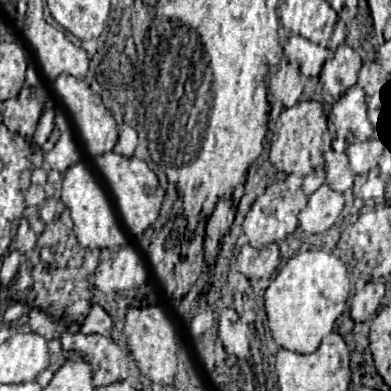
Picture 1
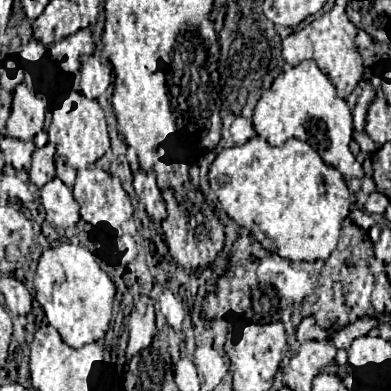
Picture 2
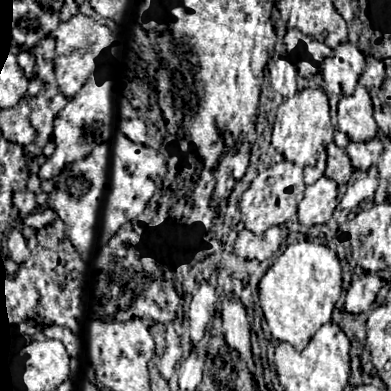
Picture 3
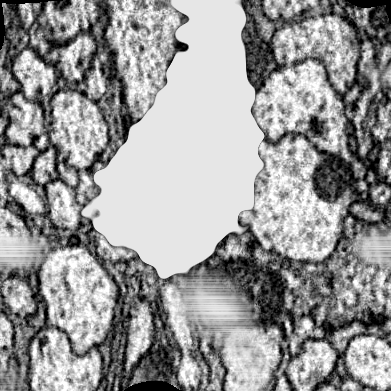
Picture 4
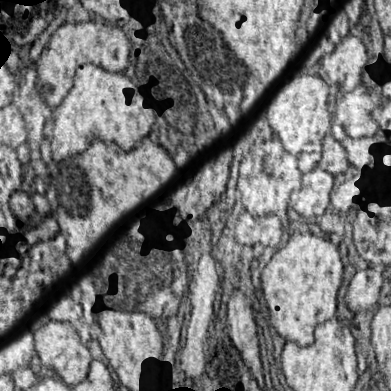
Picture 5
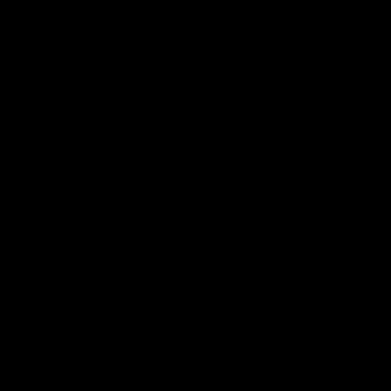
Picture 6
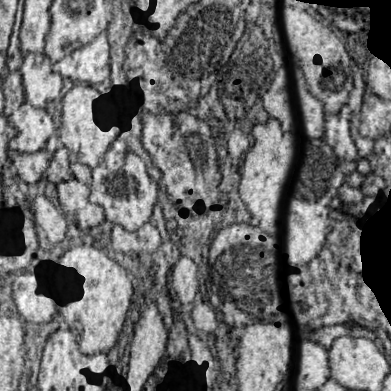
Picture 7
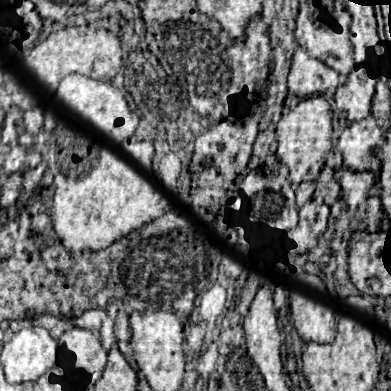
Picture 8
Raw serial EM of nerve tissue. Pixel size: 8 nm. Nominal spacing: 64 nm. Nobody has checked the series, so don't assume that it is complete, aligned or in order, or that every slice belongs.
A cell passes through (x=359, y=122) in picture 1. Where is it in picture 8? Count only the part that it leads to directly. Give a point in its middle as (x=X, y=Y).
(x=358, y=141)

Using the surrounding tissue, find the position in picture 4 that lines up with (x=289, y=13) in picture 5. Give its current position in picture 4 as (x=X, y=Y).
(x=113, y=0)

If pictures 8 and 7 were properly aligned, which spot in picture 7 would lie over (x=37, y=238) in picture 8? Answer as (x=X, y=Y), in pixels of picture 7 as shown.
(x=341, y=252)

